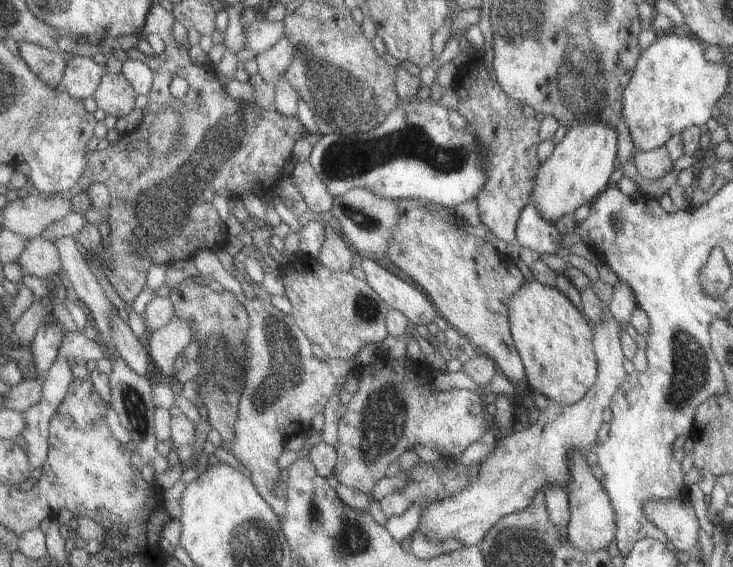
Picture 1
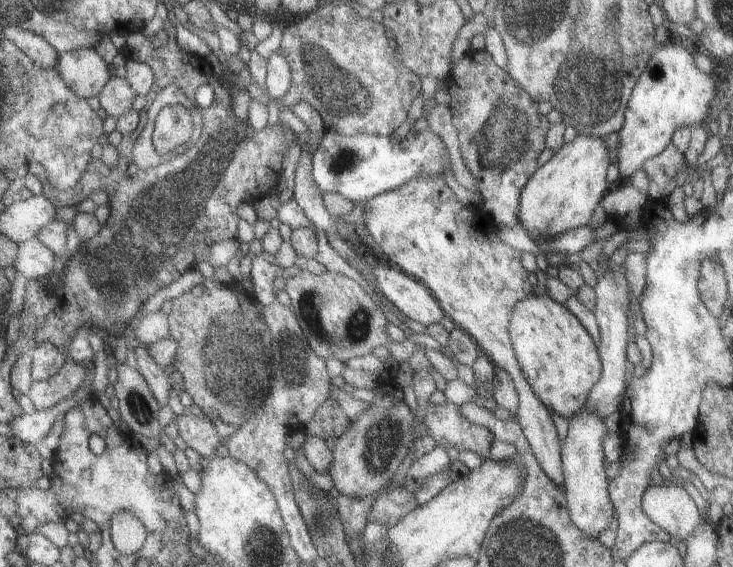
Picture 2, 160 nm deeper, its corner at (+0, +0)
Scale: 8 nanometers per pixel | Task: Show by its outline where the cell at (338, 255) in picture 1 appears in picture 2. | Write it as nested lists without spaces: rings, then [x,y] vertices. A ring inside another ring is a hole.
[[[307,145],[302,147],[302,156],[296,168],[296,178],[293,183],[294,200],[303,208],[304,214],[313,222],[314,228],[323,230],[325,234],[337,234],[335,223],[337,219],[329,212],[324,202],[324,193],[319,189],[312,176],[313,158],[307,150]]]

